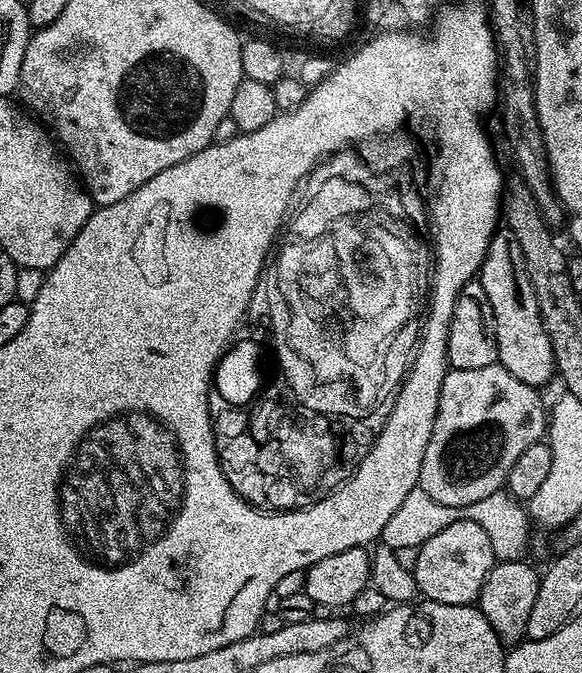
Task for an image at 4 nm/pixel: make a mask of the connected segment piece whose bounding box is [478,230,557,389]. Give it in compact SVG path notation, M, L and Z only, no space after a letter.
M498 230L492 236L478 273L478 282L486 290L486 298L490 298L490 306L494 310L498 362L520 382L539 389L540 384L557 375L556 359L548 331L540 317L538 298L534 294L530 274L526 274L526 258L522 254L522 246L518 246L518 238L514 238L512 232Z

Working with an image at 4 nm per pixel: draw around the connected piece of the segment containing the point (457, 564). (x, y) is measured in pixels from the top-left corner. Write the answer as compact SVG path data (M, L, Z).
M455 520L446 530L441 530L434 534L424 544L421 544L420 553L418 554L418 566L416 567L416 586L419 595L424 600L433 600L443 604L471 604L475 605L480 598L480 591L486 582L486 574L490 574L493 564L497 563L494 550L490 546L490 537L487 536L486 530L478 526L478 522L469 520Z

